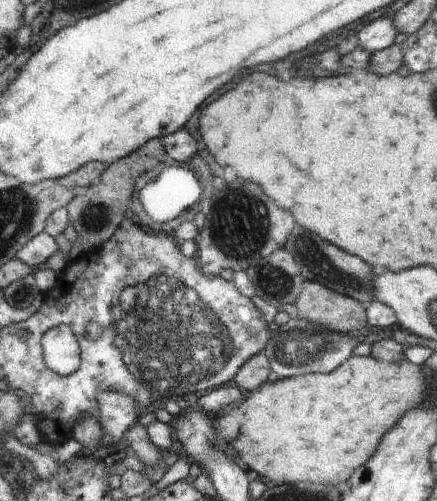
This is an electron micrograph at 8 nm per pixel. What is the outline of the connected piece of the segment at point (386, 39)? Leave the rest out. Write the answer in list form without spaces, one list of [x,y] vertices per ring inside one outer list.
[[[379,17],[357,32],[356,48],[377,52],[392,46],[396,35],[398,27],[394,27],[394,21],[390,17]]]

